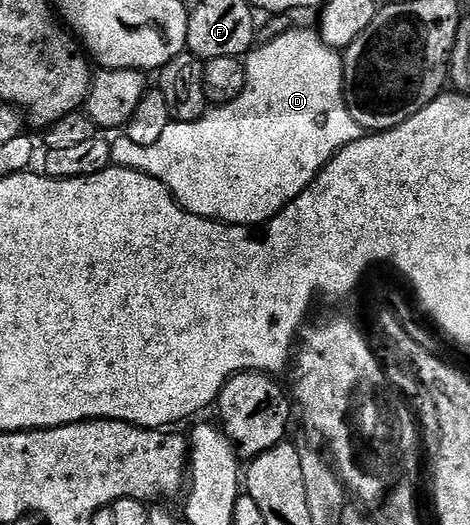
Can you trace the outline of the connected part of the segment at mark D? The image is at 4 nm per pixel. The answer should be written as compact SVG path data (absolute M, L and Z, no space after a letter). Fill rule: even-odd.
M313 29L286 30L283 34L276 35L271 42L264 43L263 46L262 43L255 45L254 49L245 55L246 83L244 84L244 92L240 92L240 96L236 96L236 100L223 106L207 109L206 113L197 118L195 122L171 120L168 128L164 128L164 133L160 135L160 140L156 140L156 144L148 144L147 146L132 144L132 140L128 140L124 136L118 136L118 139L115 137L110 144L112 163L120 168L135 170L160 180L160 184L164 184L164 188L168 188L171 196L183 208L196 216L210 218L214 222L225 222L227 226L260 226L262 223L272 220L292 200L296 200L296 196L300 196L300 192L304 192L304 188L308 188L308 184L312 184L312 180L316 180L318 173L334 159L334 155L339 154L356 139L363 137L362 126L356 124L356 120L352 120L352 112L348 112L346 107L346 97L342 91L342 60L343 55L328 44L324 44L324 40Z

